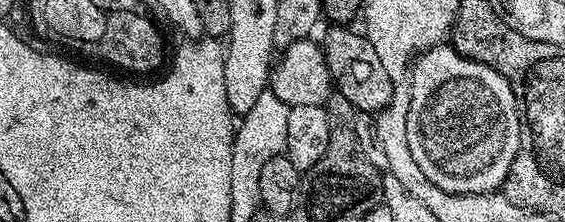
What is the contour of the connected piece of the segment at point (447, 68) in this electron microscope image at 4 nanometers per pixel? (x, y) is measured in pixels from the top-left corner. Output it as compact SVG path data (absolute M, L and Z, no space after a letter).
M439 44L426 49L413 59L408 70L408 81L410 83L410 103L408 104L408 148L412 148L412 156L416 159L416 165L420 172L436 188L440 188L449 194L492 194L495 193L509 179L510 169L519 150L524 146L524 114L520 109L520 98L509 80L494 67L477 62L471 58L465 58L459 50L454 49L450 44Z

